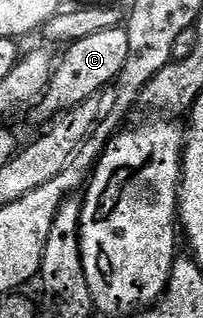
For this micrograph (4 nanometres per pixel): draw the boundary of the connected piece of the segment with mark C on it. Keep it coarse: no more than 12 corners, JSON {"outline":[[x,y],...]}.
{"outline":[[118,26],[64,49],[39,108],[52,114],[104,93],[127,62]]}

